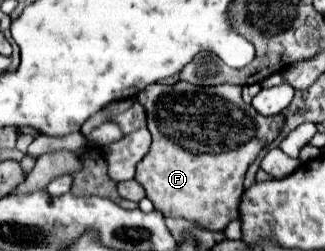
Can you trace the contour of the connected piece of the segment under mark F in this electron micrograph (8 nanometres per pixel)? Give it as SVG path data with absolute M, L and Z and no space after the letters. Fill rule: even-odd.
M183 80L173 86L149 84L137 94L137 100L145 106L147 128L153 140L149 152L137 164L135 180L145 188L155 210L159 210L165 218L173 214L173 218L185 218L213 232L225 230L227 224L239 216L239 202L245 192L243 178L249 164L267 144L275 140L279 124L283 124L283 116L263 116L255 112L251 104L241 100L241 86L233 84L195 86Z

